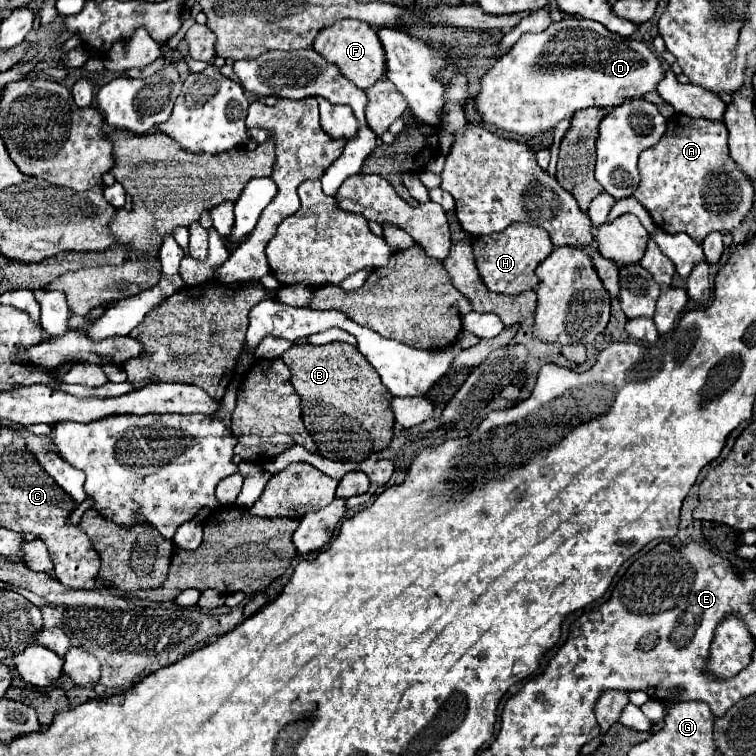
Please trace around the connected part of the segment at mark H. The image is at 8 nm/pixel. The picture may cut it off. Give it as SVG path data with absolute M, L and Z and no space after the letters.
M520 223L506 227L502 233L478 237L478 239L474 239L472 247L474 247L480 277L484 279L486 287L490 291L506 293L506 295L518 295L522 291L536 289L538 277L534 275L534 269L554 249L554 245L544 229L532 227L532 225L520 225Z

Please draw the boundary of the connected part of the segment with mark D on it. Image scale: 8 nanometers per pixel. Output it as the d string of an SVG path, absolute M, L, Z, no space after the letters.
M564 17L562 21L552 23L542 33L524 33L512 45L512 49L504 57L500 57L492 69L484 73L484 77L480 79L480 93L474 97L474 107L480 115L482 125L490 125L516 135L534 137L552 129L562 119L572 117L580 109L608 109L620 105L620 101L624 101L626 97L642 97L654 91L662 77L664 65L644 41L626 39L616 33L610 33L608 29L604 29L604 25L590 19Z

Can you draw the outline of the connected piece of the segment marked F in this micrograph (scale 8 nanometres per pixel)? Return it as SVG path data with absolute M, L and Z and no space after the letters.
M342 19L336 25L322 29L314 41L314 49L326 57L328 61L336 63L342 71L342 75L346 75L350 81L354 81L356 87L360 89L368 89L372 87L376 81L386 79L386 53L384 47L376 35L376 31L364 23L364 21L356 21L356 19Z

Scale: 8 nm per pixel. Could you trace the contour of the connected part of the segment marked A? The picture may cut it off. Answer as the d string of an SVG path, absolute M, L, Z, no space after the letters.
M674 113L662 139L640 153L640 183L634 197L666 233L688 233L702 243L708 233L734 231L754 203L754 187L728 153L728 131L724 123L692 119Z

